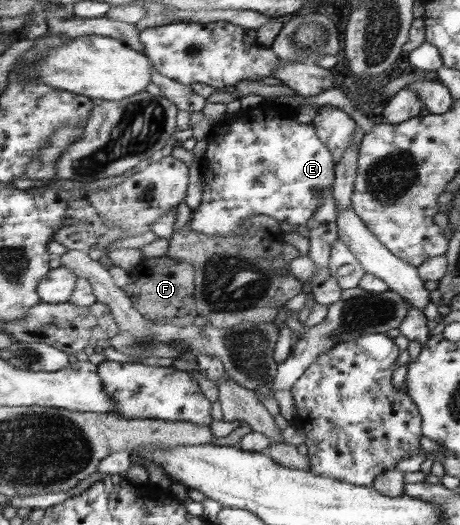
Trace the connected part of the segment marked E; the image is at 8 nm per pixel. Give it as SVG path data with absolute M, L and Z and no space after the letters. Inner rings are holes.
M255 108L242 110L235 112L233 118L230 121L221 121L220 123L215 123L213 129L210 133L210 139L207 140L207 150L204 154L203 165L202 165L202 201L201 204L192 211L191 220L189 220L191 228L197 232L202 232L203 234L208 234L209 236L227 236L233 233L240 233L240 228L242 227L242 222L250 216L255 216L258 214L264 214L265 216L271 216L275 220L283 221L286 220L292 225L306 225L313 219L315 212L317 212L319 206L321 206L322 194L328 191L334 184L335 180L335 160L333 159L333 153L330 151L328 145L320 139L317 133L317 129L313 124L303 124L299 123L293 115L291 120L287 118L265 118L265 126L267 128L261 128L261 112L255 110Z

